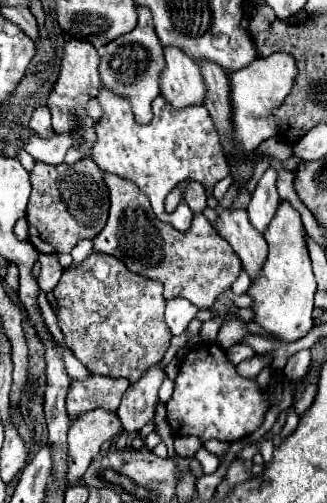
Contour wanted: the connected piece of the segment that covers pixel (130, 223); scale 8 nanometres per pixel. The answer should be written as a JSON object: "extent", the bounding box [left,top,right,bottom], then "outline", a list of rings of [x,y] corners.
{"extent":[93,172,241,308],"outline":[[[105,172],[105,184],[111,198],[109,220],[101,234],[93,238],[93,250],[123,260],[135,274],[163,282],[165,300],[181,296],[197,308],[211,308],[217,296],[235,282],[241,270],[241,260],[229,242],[213,230],[203,214],[195,214],[189,230],[179,232],[153,214],[149,198],[133,182]]]}

